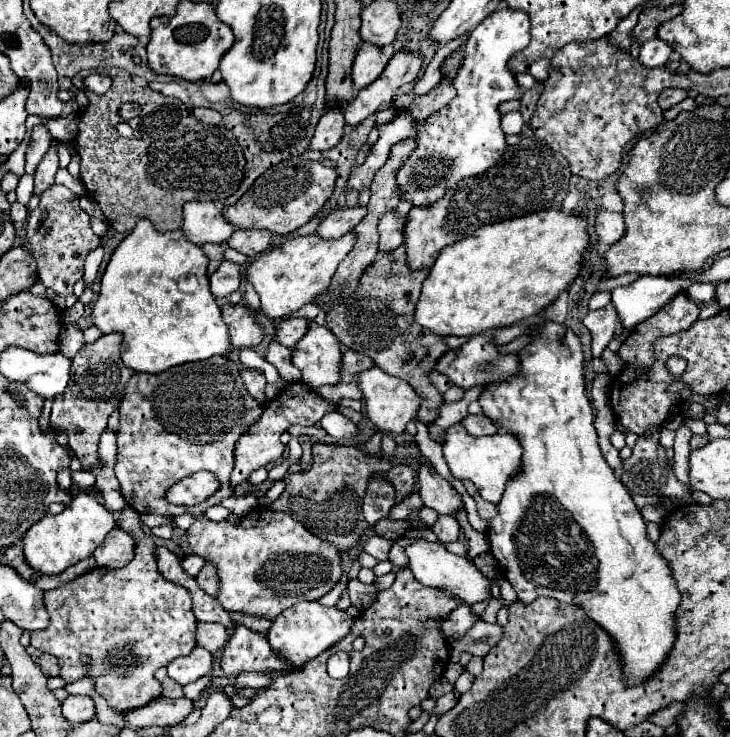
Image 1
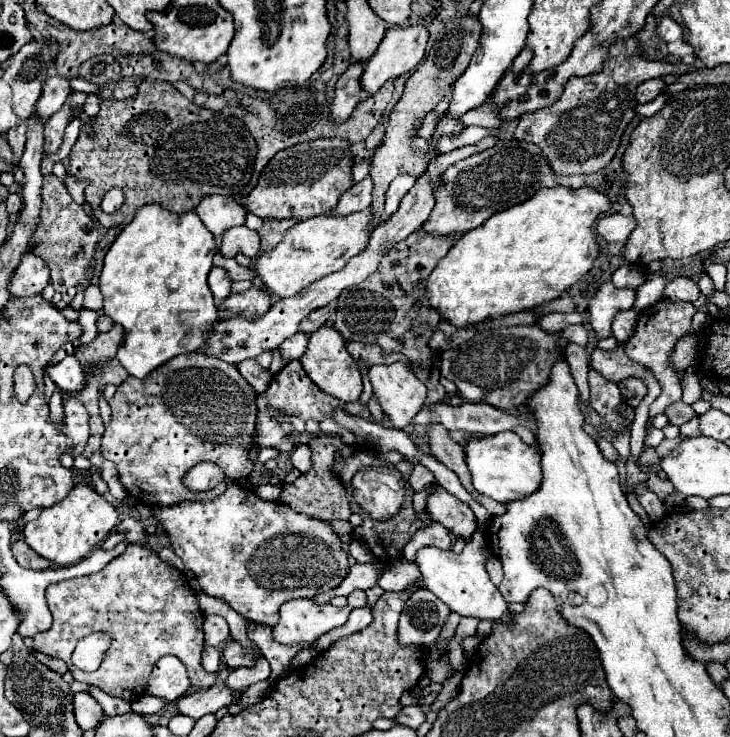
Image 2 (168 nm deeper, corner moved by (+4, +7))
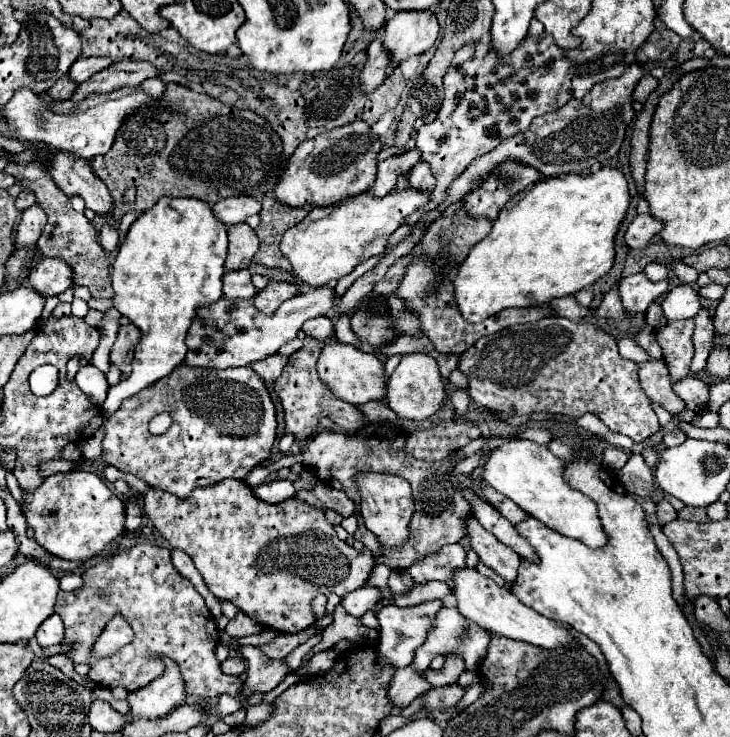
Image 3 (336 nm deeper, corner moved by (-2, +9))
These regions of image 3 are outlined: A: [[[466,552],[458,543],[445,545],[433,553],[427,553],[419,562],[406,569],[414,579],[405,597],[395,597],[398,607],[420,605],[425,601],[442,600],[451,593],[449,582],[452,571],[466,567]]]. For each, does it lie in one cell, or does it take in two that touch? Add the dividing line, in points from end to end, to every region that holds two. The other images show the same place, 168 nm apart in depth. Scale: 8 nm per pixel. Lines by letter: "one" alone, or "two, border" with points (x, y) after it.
A: two, border (414, 581), (416, 580), (421, 583), (436, 579), (444, 580), (448, 583)

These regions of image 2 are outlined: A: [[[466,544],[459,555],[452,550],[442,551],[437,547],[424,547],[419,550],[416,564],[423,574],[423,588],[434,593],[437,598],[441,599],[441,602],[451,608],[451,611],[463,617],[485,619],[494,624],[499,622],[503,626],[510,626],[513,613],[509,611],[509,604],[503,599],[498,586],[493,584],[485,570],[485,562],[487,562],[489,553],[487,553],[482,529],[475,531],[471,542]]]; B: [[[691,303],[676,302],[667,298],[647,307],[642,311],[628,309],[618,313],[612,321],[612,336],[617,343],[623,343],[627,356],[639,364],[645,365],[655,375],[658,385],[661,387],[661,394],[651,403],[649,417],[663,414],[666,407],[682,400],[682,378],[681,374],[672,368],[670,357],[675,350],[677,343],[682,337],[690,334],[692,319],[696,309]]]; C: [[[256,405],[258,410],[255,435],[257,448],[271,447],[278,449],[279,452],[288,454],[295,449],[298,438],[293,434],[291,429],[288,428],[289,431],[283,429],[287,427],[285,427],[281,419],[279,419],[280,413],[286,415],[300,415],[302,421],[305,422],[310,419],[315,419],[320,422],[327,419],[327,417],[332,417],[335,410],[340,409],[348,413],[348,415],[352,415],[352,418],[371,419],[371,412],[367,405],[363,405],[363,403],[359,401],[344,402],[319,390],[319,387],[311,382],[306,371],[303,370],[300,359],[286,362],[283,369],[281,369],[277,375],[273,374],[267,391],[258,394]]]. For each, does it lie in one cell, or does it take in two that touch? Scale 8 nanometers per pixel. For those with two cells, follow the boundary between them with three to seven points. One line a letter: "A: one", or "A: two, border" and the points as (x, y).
A: one
B: two, border (640, 312), (633, 333), (623, 343)
C: one

